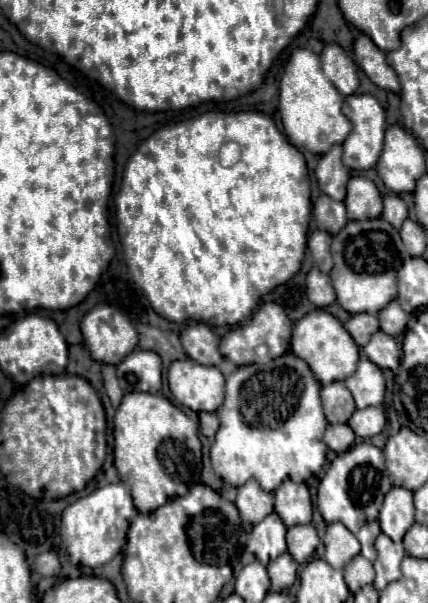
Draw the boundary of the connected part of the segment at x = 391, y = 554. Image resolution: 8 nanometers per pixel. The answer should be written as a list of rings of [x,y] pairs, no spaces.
[[[379,534],[377,542],[375,542],[375,548],[379,552],[379,562],[385,566],[385,574],[387,574],[387,580],[393,582],[393,580],[399,580],[401,578],[401,560],[405,556],[405,550],[403,550],[403,544],[395,544],[391,542],[391,538],[387,538],[385,534]]]

